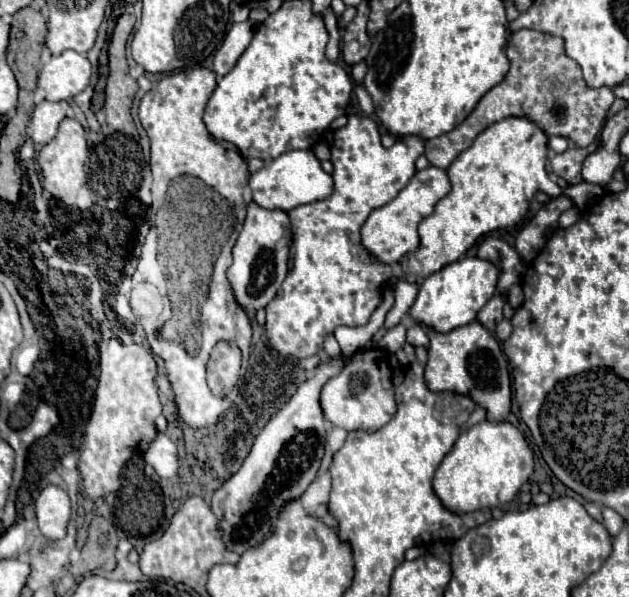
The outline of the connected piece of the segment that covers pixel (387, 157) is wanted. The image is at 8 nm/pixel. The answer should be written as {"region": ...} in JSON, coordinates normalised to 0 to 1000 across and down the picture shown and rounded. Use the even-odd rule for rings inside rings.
{"region":[[[553,191],[553,208],[550,208],[547,214],[541,214],[541,218],[531,221],[531,241],[528,241],[525,251],[528,251],[528,275],[531,275],[531,291],[528,291],[528,298],[531,298],[531,322],[528,322],[521,332],[515,332],[515,335],[493,338],[493,342],[480,342],[480,345],[471,345],[467,352],[458,355],[458,358],[461,358],[461,369],[464,369],[464,422],[467,422],[467,432],[464,432],[464,446],[461,446],[458,466],[448,472],[448,479],[445,479],[445,486],[442,486],[442,492],[439,492],[439,499],[423,513],[423,559],[426,559],[429,580],[436,580],[436,586],[442,586],[442,590],[452,593],[452,596],[486,600],[486,596],[506,593],[506,590],[512,586],[515,566],[518,566],[525,556],[531,556],[534,546],[576,546],[576,543],[582,543],[582,539],[588,536],[591,523],[595,523],[595,519],[601,516],[601,509],[607,506],[607,486],[610,486],[614,469],[623,462],[623,449],[620,449],[617,442],[598,439],[598,436],[579,419],[579,412],[576,412],[576,405],[572,405],[572,382],[576,382],[579,369],[585,365],[585,358],[588,358],[595,348],[604,348],[604,345],[610,345],[614,338],[620,338],[620,335],[639,318],[639,312],[645,312],[645,305],[658,295],[658,288],[661,288],[658,271],[661,271],[661,265],[674,255],[674,238],[671,238],[671,231],[665,231],[665,228],[642,228],[642,231],[633,231],[633,238],[630,238],[626,245],[610,248],[607,238],[604,238],[601,208],[598,208],[591,198],[585,198],[585,194],[569,194],[569,191]]]}

